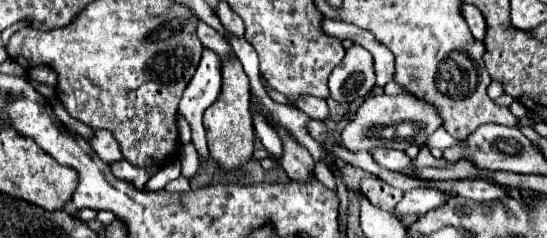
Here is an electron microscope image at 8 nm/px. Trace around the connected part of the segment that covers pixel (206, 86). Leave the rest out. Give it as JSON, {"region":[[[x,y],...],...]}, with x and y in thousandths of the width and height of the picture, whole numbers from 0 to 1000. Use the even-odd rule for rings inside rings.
{"region":[[[375,206],[367,265],[346,340],[331,433],[327,475],[346,508],[353,550],[353,601],[367,668],[382,660],[378,592],[375,592],[375,542],[371,542],[371,466],[400,408],[404,391],[404,248],[400,231],[389,231],[389,214]]]}

